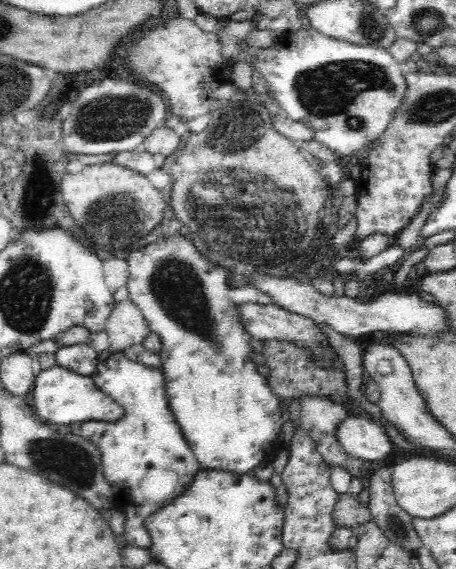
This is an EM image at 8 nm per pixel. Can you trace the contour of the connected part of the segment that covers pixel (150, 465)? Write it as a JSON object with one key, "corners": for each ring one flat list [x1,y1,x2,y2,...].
{"corners":[[115,352,100,359,90,376,101,391,123,408,123,415,117,421,73,424,68,430,90,439,101,452,103,473,113,492,112,507,125,513,122,539,128,546,149,550,152,544,145,519,192,486,199,462,169,409,161,369,133,361,123,352]]}

